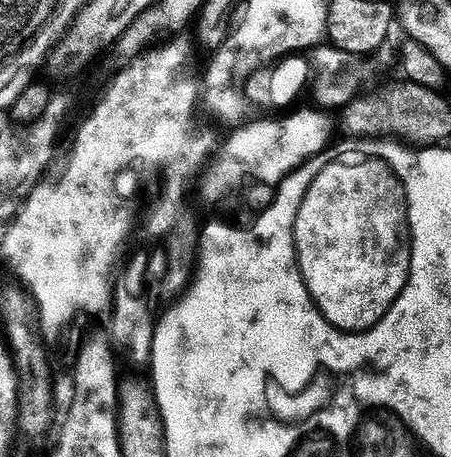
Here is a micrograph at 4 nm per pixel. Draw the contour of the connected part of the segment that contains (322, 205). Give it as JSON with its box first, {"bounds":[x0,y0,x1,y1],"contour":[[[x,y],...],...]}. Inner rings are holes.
{"bounds":[294,159,410,332],"contour":[[[370,159],[360,163],[344,163],[334,161],[325,163],[319,168],[313,177],[309,189],[297,209],[296,223],[294,224],[294,249],[297,251],[298,269],[305,279],[309,293],[315,305],[325,315],[330,323],[346,332],[362,332],[370,329],[390,309],[391,304],[398,298],[400,291],[406,286],[407,276],[410,274],[410,213],[408,210],[408,195],[404,193],[404,187],[397,175],[382,161]]]}

